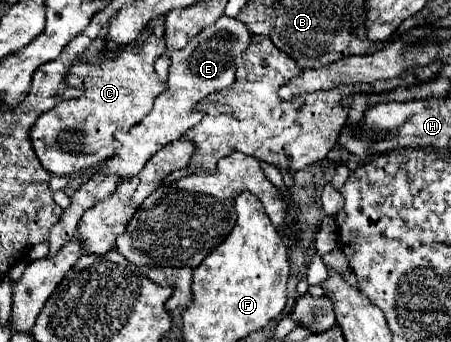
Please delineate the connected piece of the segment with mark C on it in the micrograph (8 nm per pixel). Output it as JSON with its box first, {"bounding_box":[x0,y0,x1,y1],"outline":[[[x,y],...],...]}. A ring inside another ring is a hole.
{"bounding_box":[29,33,165,175],"outline":[[[153,33],[145,43],[133,45],[123,53],[99,59],[93,65],[73,65],[63,79],[63,87],[81,87],[83,95],[73,101],[61,101],[43,113],[31,127],[29,139],[41,165],[55,175],[83,173],[99,167],[115,151],[113,133],[117,129],[131,129],[147,111],[155,95],[165,91],[165,83],[157,79],[153,63],[163,53],[163,35]]]}

